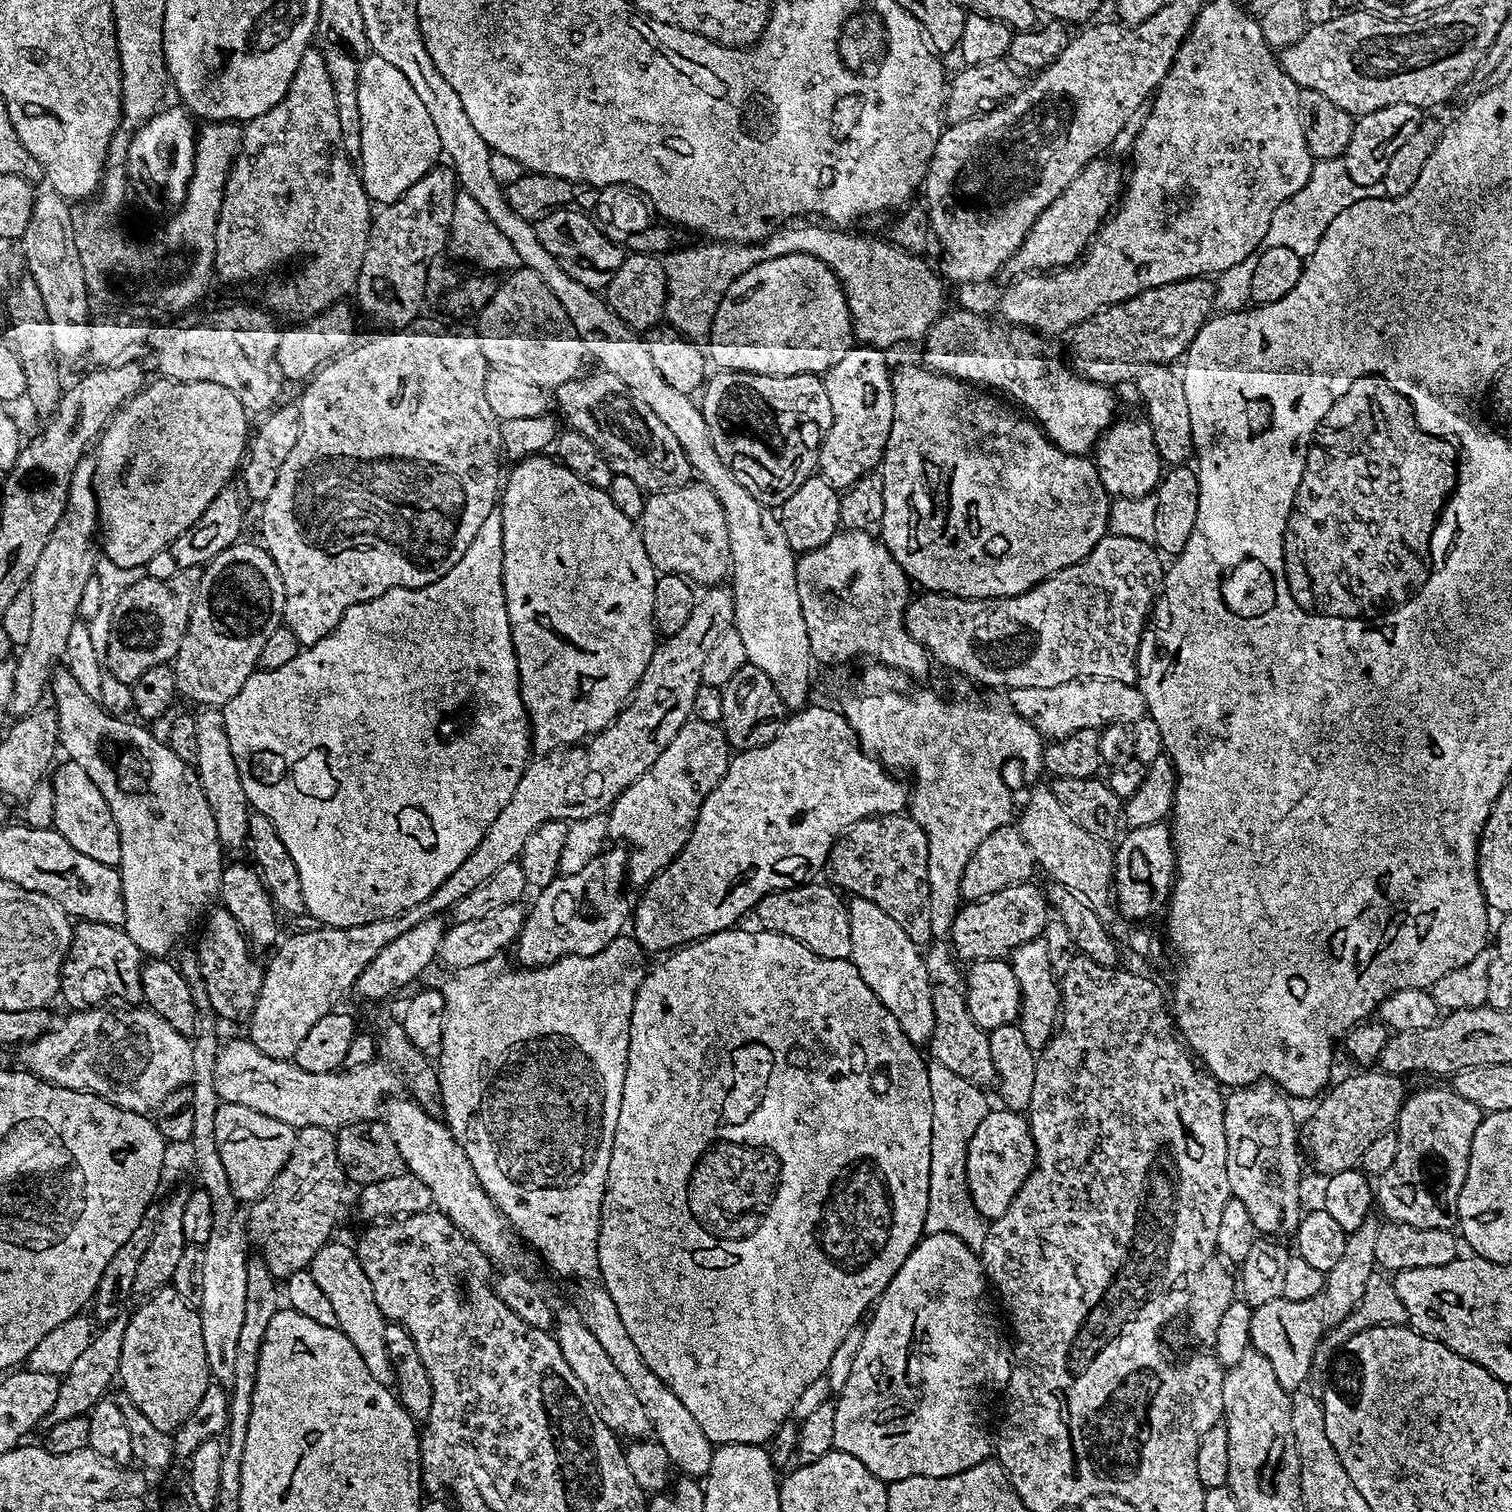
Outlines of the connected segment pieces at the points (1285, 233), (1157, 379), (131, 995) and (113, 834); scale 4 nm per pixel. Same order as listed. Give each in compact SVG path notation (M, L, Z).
M1343 159L1317 160L1312 165L1312 173L1306 186L1302 186L1302 190L1298 190L1298 194L1286 198L1286 202L1282 202L1282 206L1278 206L1278 210L1274 210L1274 214L1270 218L1270 230L1266 230L1263 247L1282 246L1286 250L1294 250L1294 254L1298 254L1302 258L1310 257L1314 254L1314 250L1318 250L1318 242L1322 242L1322 234L1326 234L1326 226L1330 226L1330 222L1334 222L1334 218L1338 218L1338 214L1342 214L1342 210L1346 210L1346 206L1354 206L1356 200L1367 200L1369 195L1369 189L1358 186L1354 182L1354 178L1350 178L1350 174L1346 174Z
M1150 364L1134 381L1136 392L1144 403L1143 415L1150 422L1154 446L1158 446L1161 461L1168 466L1184 466L1194 456L1194 434L1190 430L1190 410L1186 406L1183 379L1172 373L1167 364Z
M81 920L73 927L72 945L66 950L66 956L71 960L88 959L88 984L61 983L59 995L72 1010L83 1010L89 1006L100 1006L113 996L116 1002L123 1002L128 1006L136 1006L142 1000L142 982L140 969L142 967L142 953L130 938L130 934L123 927L115 924L102 924Z
M65 759L63 763L57 763L50 776L54 792L53 825L56 832L62 834L62 838L66 838L66 842L70 842L74 850L94 858L94 862L119 865L122 858L122 842L118 826L110 814L110 806L106 806L106 798L102 798L98 786L90 782L82 766L69 759Z

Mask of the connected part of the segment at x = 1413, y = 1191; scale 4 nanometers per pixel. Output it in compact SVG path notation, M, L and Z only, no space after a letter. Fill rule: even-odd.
M1451 1087L1424 1088L1405 1099L1400 1107L1400 1117L1397 1118L1394 1131L1398 1138L1398 1154L1390 1165L1386 1174L1378 1177L1374 1188L1374 1196L1378 1201L1378 1208L1385 1212L1388 1220L1406 1222L1410 1226L1419 1228L1457 1227L1458 1198L1462 1194L1462 1186L1466 1182L1468 1173L1468 1159L1470 1146L1474 1142L1474 1134L1478 1130L1482 1113L1474 1102L1462 1098Z

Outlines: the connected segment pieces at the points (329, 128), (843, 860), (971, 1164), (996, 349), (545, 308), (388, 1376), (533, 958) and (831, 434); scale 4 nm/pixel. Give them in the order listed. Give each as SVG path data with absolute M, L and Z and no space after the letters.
M309 50L302 54L302 62L298 62L298 70L290 82L288 92L266 114L256 116L243 125L240 137L240 147L235 160L228 170L228 180L224 184L224 201L222 202L220 217L217 219L217 248L215 259L215 275L221 276L228 284L240 284L243 280L256 280L291 260L304 260L300 269L289 280L280 280L268 292L268 304L273 308L271 311L277 317L285 316L288 322L303 322L320 316L331 306L339 304L345 299L344 296L356 287L356 279L362 266L362 258L366 254L366 242L370 234L370 226L374 215L373 205L370 203L364 183L360 181L360 173L354 167L353 161L346 154L342 142L342 130L340 129L340 115L338 106L334 102L334 88L330 82L330 76L326 70L326 62L318 50Z
M911 814L867 816L851 824L834 842L826 872L832 875L831 883L841 893L861 896L886 910L918 946L933 943L928 913L928 843L922 826Z
M990 1110L978 1122L978 1130L974 1130L968 1143L964 1167L970 1198L978 1214L988 1222L1002 1218L1010 1210L1010 1202L1014 1202L1022 1182L1036 1166L1036 1147L1027 1119L1018 1112L999 1111Z
M945 311L934 321L927 336L923 337L923 367L943 376L953 376L956 380L963 380L965 384L1003 394L1009 401L1017 400L1012 402L1019 405L1031 419L1035 420L1044 434L1050 437L1063 452L1069 452L1072 456L1091 453L1100 440L1100 435L1117 419L1114 394L1116 392L1106 385L1085 380L1078 372L1073 371L1071 363L1063 355L1060 357L1059 350L1052 345L1055 343L1049 337L1033 332L1031 328L1021 328L1019 324L996 320L987 320L976 312Z
M523 266L509 271L503 281L499 281L496 293L490 298L485 308L480 309L478 319L480 328L478 335L482 342L482 354L492 368L501 368L510 374L518 374L518 378L526 378L526 382L534 382L534 386L545 390L555 390L566 382L577 379L581 375L586 353L582 338L574 330L566 310L562 310L562 302L550 294L550 286Z
M329 1242L314 1254L310 1271L318 1287L326 1294L331 1308L335 1311L337 1328L346 1338L350 1338L354 1350L366 1362L366 1370L378 1382L389 1386L395 1385L396 1371L392 1368L390 1358L386 1354L386 1330L382 1310L378 1310L378 1302L374 1302L374 1289L370 1287L370 1278L366 1278L366 1270L362 1270L360 1260L356 1257L353 1245Z
M608 846L599 856L586 862L578 874L559 875L550 886L539 889L514 943L514 951L520 959L517 961L526 968L542 968L564 956L589 956L610 946L630 920L630 900L628 904L624 897L627 875L628 852L620 846Z
M849 346L846 354L842 354L838 358L838 362L834 362L830 366L828 372L823 373L822 379L826 386L826 394L830 397L830 414L832 421L830 422L830 430L826 434L826 438L820 444L820 463L818 465L819 475L823 476L826 482L830 482L837 490L849 488L854 482L858 482L858 478L862 478L868 472L877 471L880 467L880 459L884 456L884 447L886 446L886 438L890 438L890 426L894 422L894 402L892 401L892 372L888 368L888 360L883 351L878 348L870 348L867 346Z

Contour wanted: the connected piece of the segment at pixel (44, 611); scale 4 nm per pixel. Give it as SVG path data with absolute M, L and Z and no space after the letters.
M88 458L81 460L80 465L72 471L68 508L62 514L54 534L50 534L34 566L34 574L28 580L27 588L34 605L34 622L30 629L30 639L19 649L20 657L18 652L14 660L10 701L17 717L33 711L49 691L54 669L61 663L66 650L70 628L79 617L82 592L96 571L98 544L92 541L98 536L96 487L92 484L95 473L95 463Z

